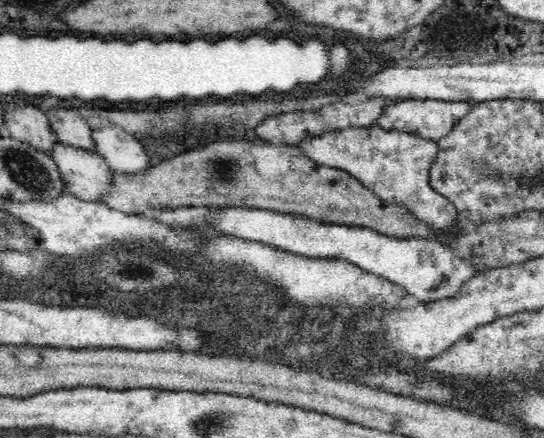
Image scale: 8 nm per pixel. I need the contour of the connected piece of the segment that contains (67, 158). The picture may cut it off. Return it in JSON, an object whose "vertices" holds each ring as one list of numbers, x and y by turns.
{"vertices":[[58,143,51,155,66,188,66,192,85,202,101,202,114,187,114,173,110,166,96,152,89,153]]}

